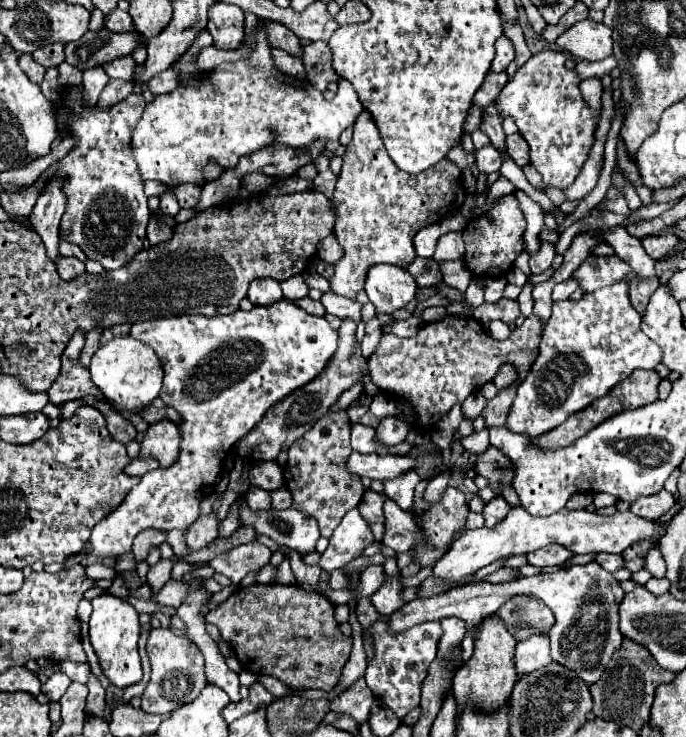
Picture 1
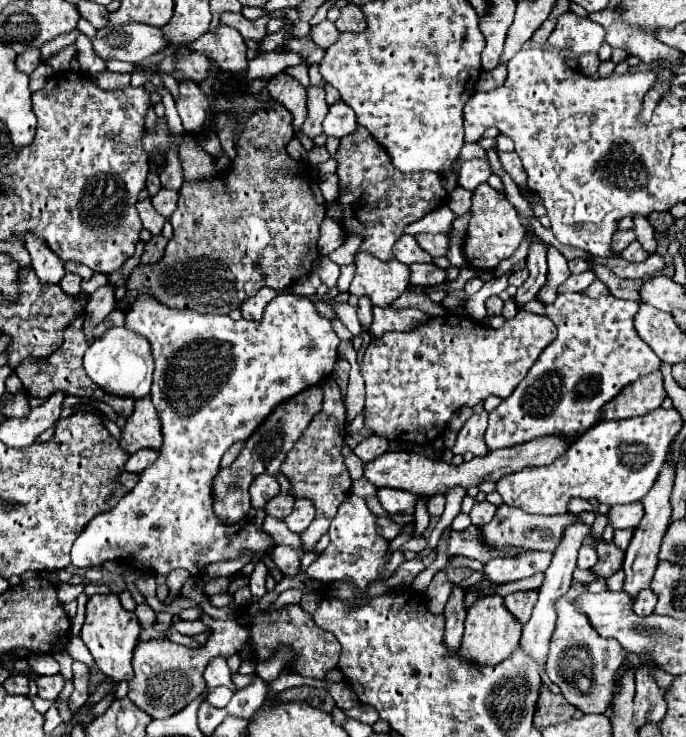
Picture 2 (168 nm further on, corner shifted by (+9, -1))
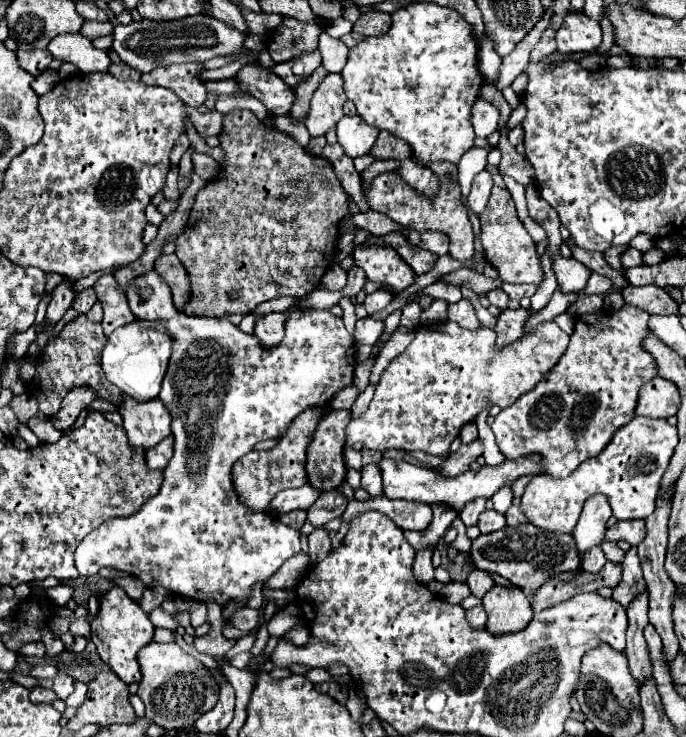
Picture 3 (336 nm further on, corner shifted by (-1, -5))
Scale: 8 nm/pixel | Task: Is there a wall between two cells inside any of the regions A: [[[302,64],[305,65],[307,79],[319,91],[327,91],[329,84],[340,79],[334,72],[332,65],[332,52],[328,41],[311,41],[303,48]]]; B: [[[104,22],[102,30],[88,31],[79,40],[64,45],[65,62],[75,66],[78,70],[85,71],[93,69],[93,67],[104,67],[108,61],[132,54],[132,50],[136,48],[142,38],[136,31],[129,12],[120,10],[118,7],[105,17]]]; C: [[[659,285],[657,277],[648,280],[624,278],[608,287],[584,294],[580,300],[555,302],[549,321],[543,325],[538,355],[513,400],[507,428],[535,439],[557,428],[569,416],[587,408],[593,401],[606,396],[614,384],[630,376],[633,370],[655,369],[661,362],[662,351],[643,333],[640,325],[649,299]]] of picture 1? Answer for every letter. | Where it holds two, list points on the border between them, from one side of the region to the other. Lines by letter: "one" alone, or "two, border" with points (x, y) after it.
A: one
B: two, border (104, 27), (111, 31), (135, 31)
C: two, border (631, 278), (629, 281), (628, 297), (632, 307), (641, 315)

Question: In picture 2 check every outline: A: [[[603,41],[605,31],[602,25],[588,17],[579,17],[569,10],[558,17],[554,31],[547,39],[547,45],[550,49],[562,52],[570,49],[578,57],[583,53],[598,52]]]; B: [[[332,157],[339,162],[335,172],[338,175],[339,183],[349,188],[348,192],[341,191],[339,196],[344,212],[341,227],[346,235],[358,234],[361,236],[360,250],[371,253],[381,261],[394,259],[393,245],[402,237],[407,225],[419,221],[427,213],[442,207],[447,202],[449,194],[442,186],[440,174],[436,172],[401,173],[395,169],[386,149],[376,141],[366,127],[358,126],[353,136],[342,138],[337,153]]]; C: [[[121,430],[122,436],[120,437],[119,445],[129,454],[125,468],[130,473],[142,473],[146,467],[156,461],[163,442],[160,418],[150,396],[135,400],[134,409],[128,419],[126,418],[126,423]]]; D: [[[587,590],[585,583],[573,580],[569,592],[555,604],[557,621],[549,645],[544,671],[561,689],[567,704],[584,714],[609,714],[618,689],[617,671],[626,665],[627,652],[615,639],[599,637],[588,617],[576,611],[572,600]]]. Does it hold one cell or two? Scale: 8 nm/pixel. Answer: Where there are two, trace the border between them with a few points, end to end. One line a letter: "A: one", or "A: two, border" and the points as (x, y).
A: one
B: one
C: two, border (158, 450), (147, 447), (139, 448), (129, 455)
D: one

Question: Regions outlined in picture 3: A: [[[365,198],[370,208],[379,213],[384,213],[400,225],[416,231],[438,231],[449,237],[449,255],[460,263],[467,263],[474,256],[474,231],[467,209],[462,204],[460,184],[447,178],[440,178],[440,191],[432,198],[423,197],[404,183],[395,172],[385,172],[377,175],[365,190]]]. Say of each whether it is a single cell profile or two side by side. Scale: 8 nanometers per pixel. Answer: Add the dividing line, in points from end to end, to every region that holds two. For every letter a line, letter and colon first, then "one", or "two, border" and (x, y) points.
A: one

